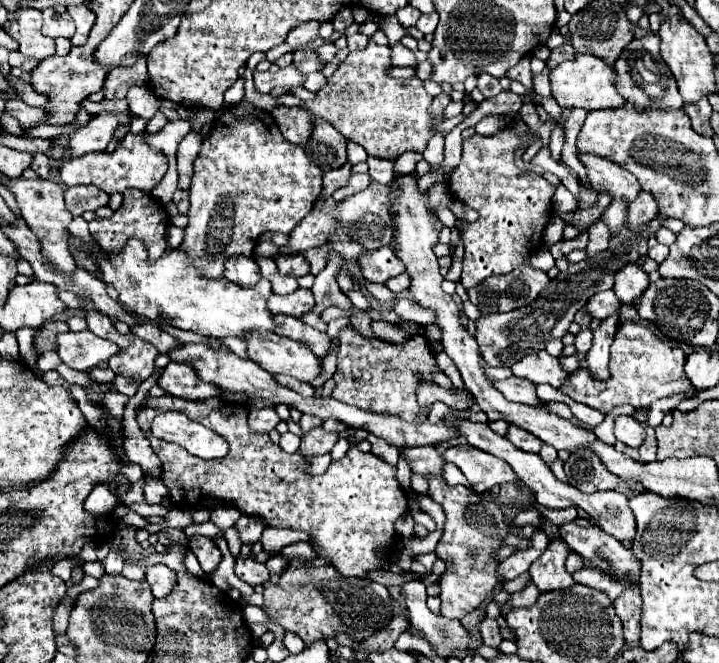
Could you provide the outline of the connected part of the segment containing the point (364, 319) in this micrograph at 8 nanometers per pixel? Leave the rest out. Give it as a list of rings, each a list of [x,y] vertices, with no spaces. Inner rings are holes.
[[[349,311],[349,321],[351,321],[351,325],[355,327],[355,331],[359,333],[359,335],[363,335],[365,339],[373,339],[375,337],[375,333],[371,331],[371,317],[369,317],[369,313],[365,313],[365,311]]]

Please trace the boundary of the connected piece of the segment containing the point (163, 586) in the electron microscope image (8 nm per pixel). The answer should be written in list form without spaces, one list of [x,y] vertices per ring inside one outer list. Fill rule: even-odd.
[[[153,565],[153,567],[149,567],[145,571],[145,581],[149,583],[153,597],[159,599],[159,597],[163,597],[163,595],[173,591],[177,577],[175,577],[175,573],[169,567],[165,567],[165,565]]]

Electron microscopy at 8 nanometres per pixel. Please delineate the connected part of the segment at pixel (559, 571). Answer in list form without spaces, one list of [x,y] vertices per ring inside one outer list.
[[[555,539],[549,543],[547,551],[531,565],[529,575],[533,583],[539,587],[539,591],[557,591],[567,589],[575,581],[571,573],[565,569],[565,559],[569,551],[563,539]]]

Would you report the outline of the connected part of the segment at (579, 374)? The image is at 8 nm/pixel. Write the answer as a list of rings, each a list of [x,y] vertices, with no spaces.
[[[625,323],[619,327],[613,343],[611,343],[611,359],[609,359],[609,373],[611,377],[605,381],[599,381],[591,375],[588,368],[578,368],[569,381],[561,387],[563,393],[567,393],[573,401],[583,403],[587,407],[599,409],[603,413],[609,413],[617,405],[633,405],[647,407],[653,401],[661,397],[671,397],[677,393],[685,393],[687,397],[697,397],[697,391],[691,389],[689,379],[685,379],[683,373],[685,355],[679,347],[671,347],[669,343],[661,341],[653,335],[651,329],[637,325],[637,323]]]

